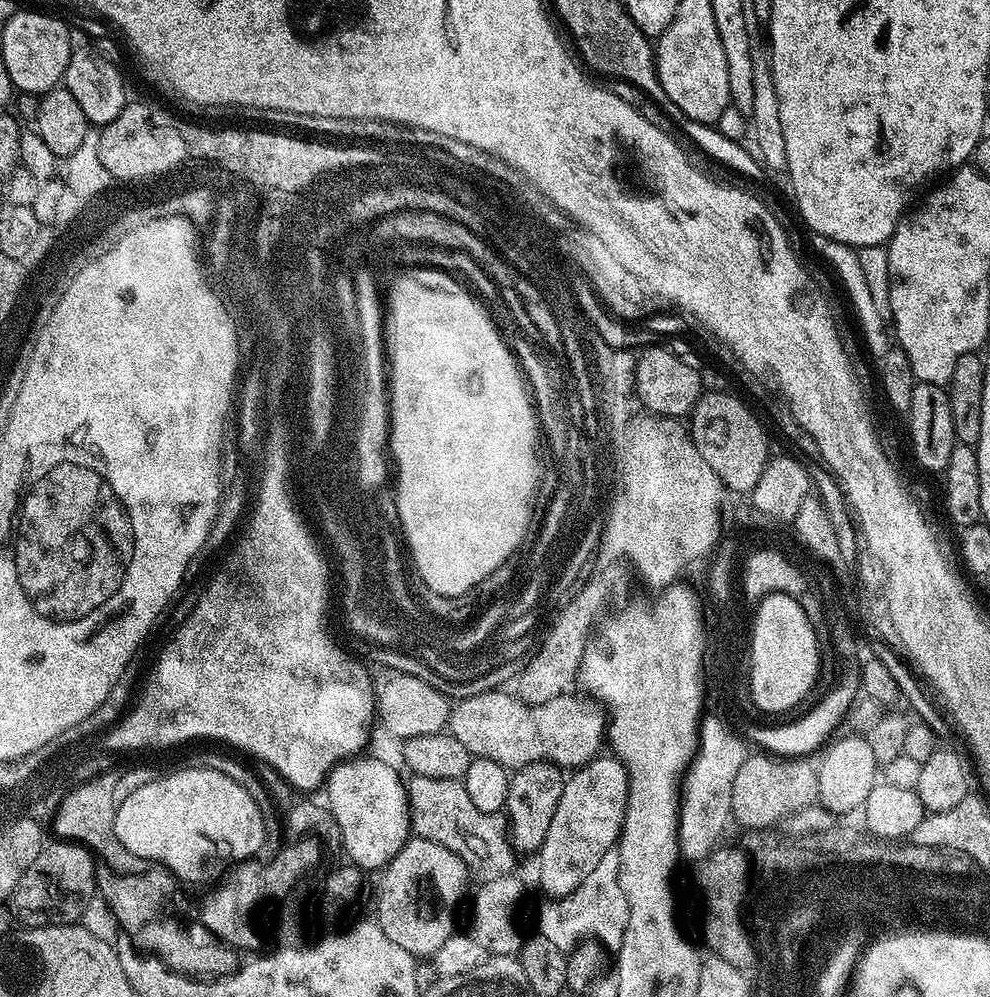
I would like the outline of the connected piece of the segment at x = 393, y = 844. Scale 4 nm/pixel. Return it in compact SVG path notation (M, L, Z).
M349 758L336 765L331 772L328 773L326 787L330 794L330 804L328 811L331 812L332 817L338 822L340 827L340 836L343 840L343 851L348 851L348 856L353 865L361 870L369 870L368 868L376 868L375 870L382 870L394 858L394 854L398 854L398 850L402 850L402 846L410 839L410 817L408 814L408 790L405 781L400 780L400 776L387 764L384 760L360 760L364 758Z

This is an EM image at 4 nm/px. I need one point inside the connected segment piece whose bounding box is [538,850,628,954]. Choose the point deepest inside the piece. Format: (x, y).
(598, 911)

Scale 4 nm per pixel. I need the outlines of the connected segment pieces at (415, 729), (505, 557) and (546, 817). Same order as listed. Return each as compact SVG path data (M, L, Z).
M377 667L374 672L376 716L384 728L400 742L418 734L434 734L445 731L450 711L450 700L420 677L408 676L396 669Z
M400 276L393 282L388 296L386 292L386 319L383 321L386 351L392 355L392 360L396 360L396 377L390 382L390 455L395 460L395 495L398 506L404 512L411 563L417 577L426 582L434 594L449 597L466 595L516 554L512 544L516 544L516 540L520 540L520 532L524 532L524 520L528 520L528 499L532 496L532 484L536 484L536 467L542 462L541 457L536 456L538 412L515 355L506 340L500 337L499 330L492 325L493 317L483 303L471 291L459 291L431 288L416 276Z
M547 760L527 764L511 773L504 808L509 826L508 837L517 853L539 853L546 842L546 830L550 830L550 818L554 818L554 810L558 810L558 798L562 798L565 779L565 773Z

